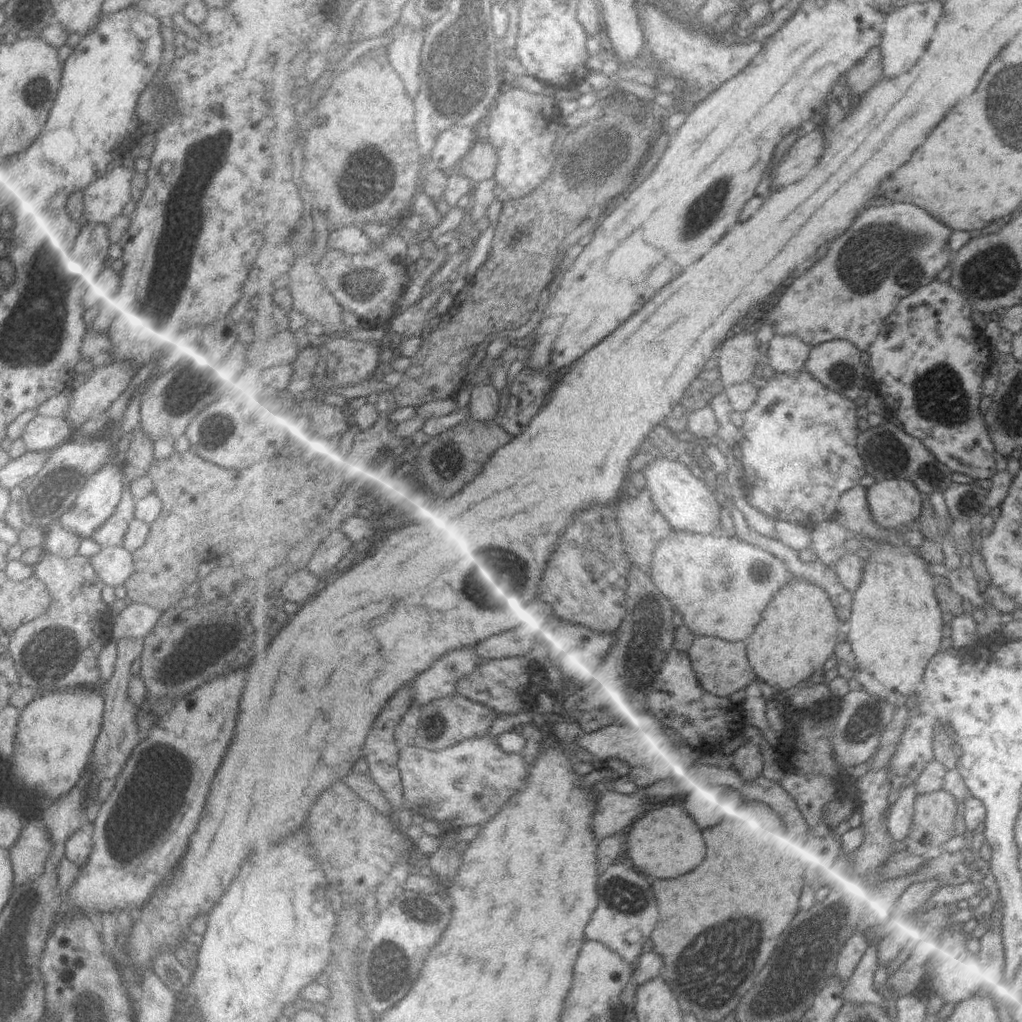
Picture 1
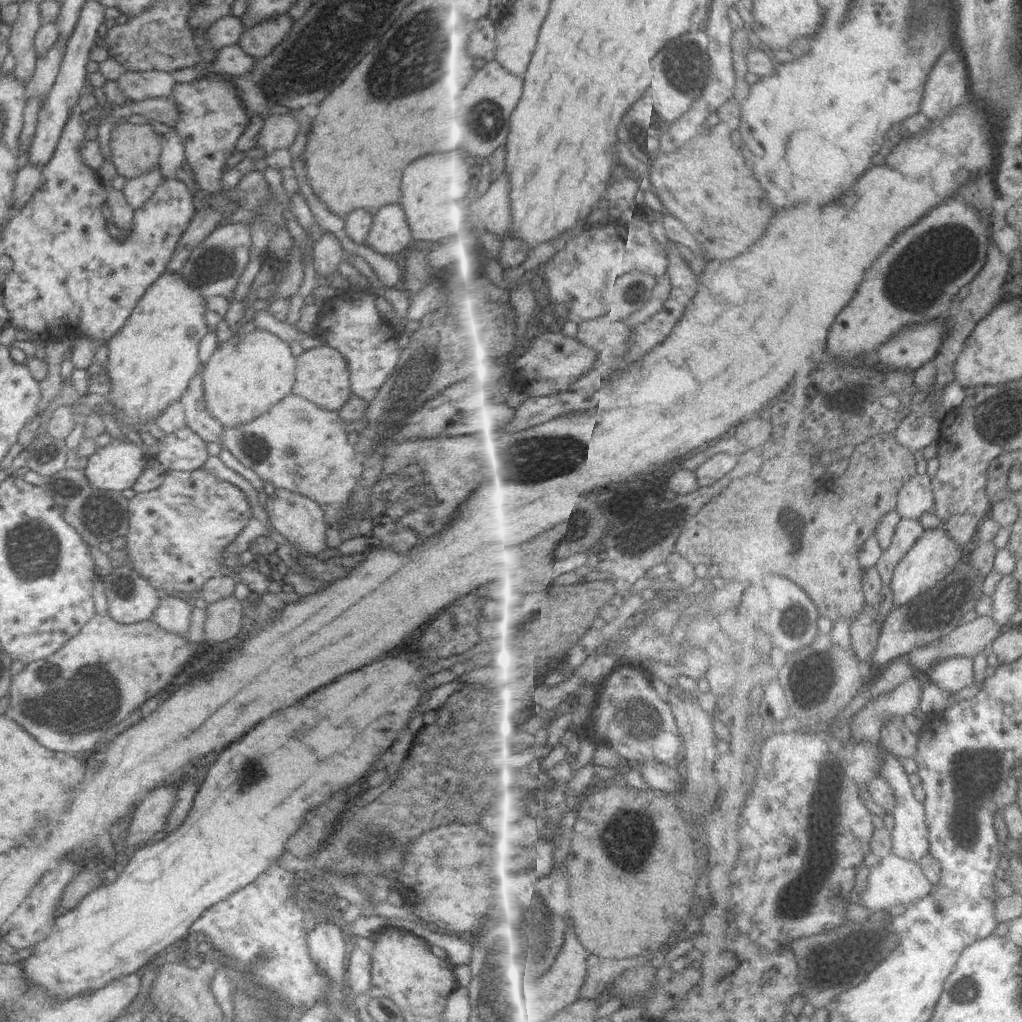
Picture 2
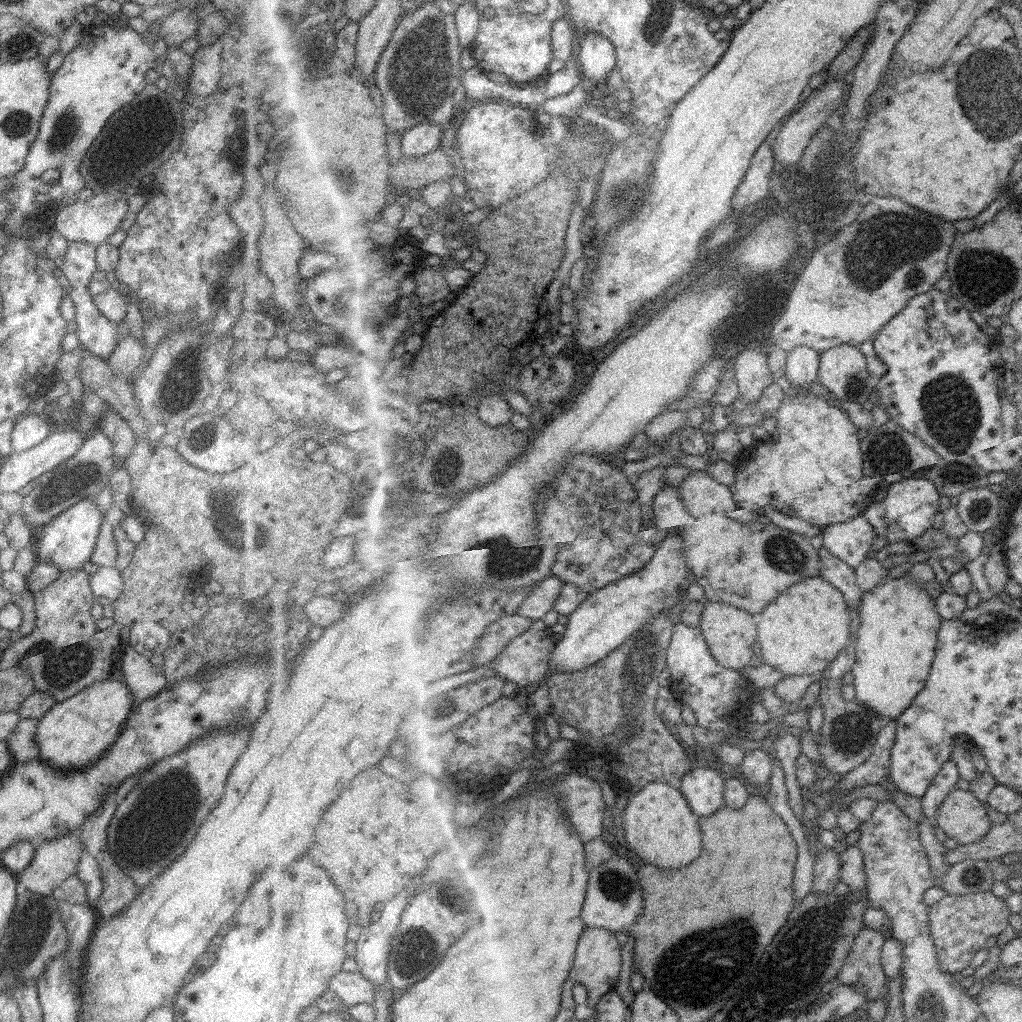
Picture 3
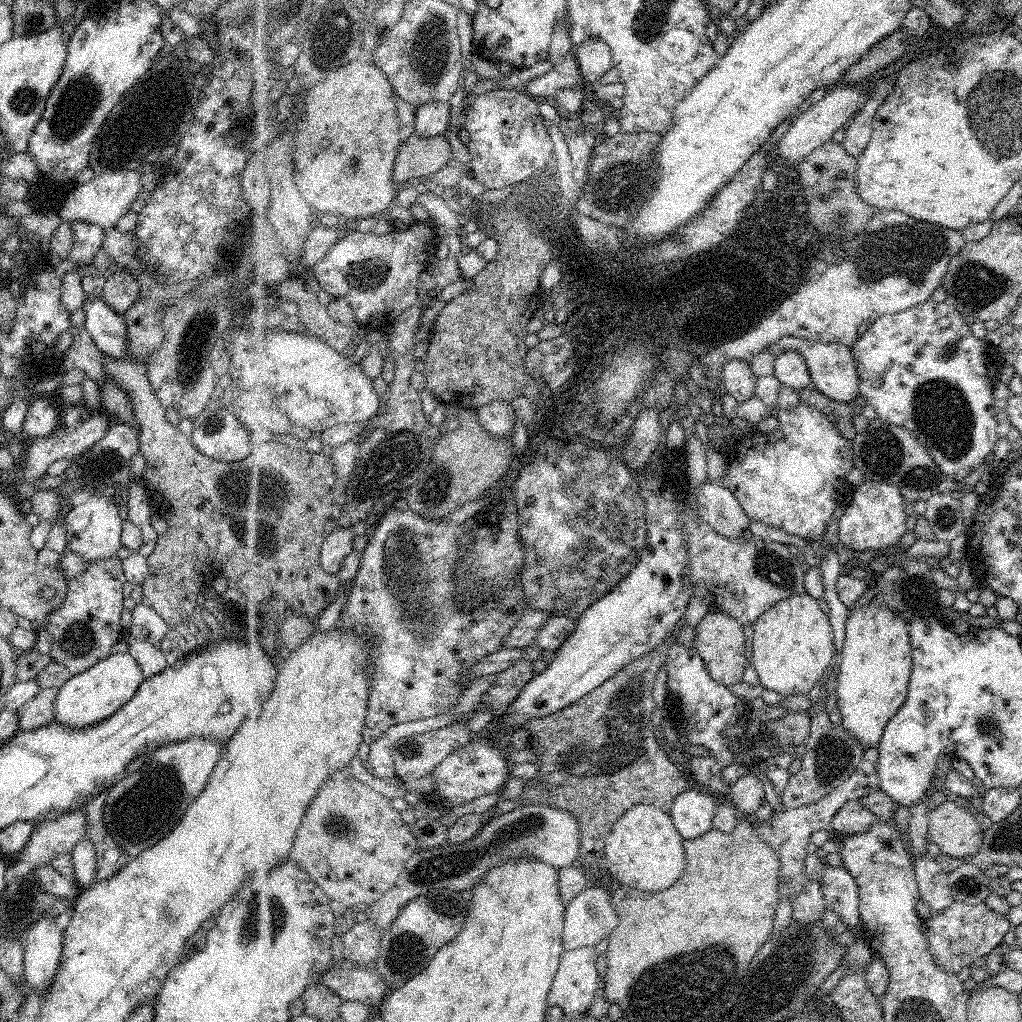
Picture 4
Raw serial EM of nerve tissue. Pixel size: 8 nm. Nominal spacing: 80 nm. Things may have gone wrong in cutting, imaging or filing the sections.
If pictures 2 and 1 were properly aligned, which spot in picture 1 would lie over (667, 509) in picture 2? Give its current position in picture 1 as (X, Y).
(374, 498)

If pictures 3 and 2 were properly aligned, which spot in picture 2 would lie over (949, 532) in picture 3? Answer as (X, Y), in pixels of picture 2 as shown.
(85, 435)

